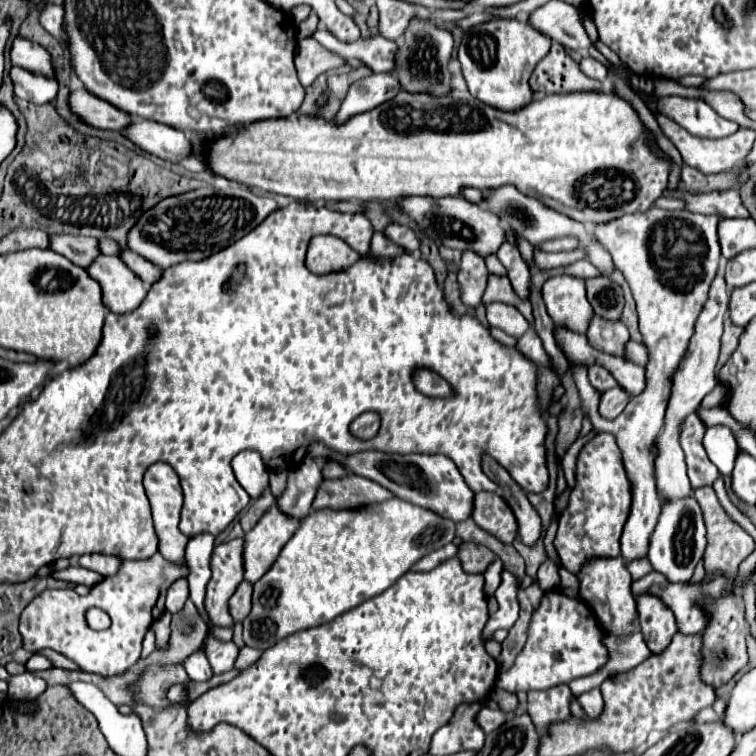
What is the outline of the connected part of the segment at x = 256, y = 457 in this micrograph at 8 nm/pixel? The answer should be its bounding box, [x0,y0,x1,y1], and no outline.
[232,450,270,498]

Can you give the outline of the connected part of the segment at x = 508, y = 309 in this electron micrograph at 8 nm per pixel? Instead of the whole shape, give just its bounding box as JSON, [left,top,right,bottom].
[486,302,530,338]

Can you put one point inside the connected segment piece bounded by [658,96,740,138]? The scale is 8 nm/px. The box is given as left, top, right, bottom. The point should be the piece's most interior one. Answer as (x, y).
(695, 115)

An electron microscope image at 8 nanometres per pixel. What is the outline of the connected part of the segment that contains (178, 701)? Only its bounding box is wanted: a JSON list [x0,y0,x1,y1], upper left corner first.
[168,684,188,706]

